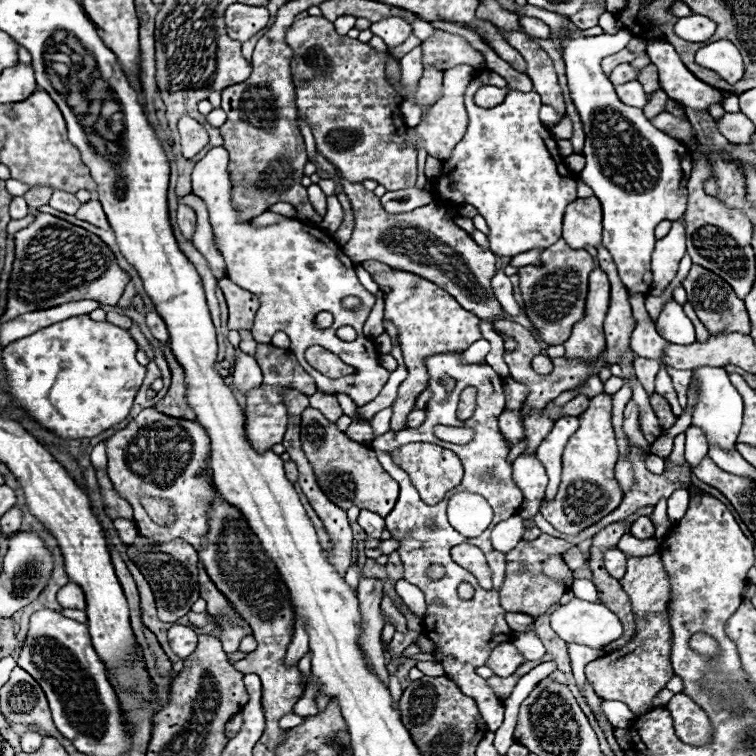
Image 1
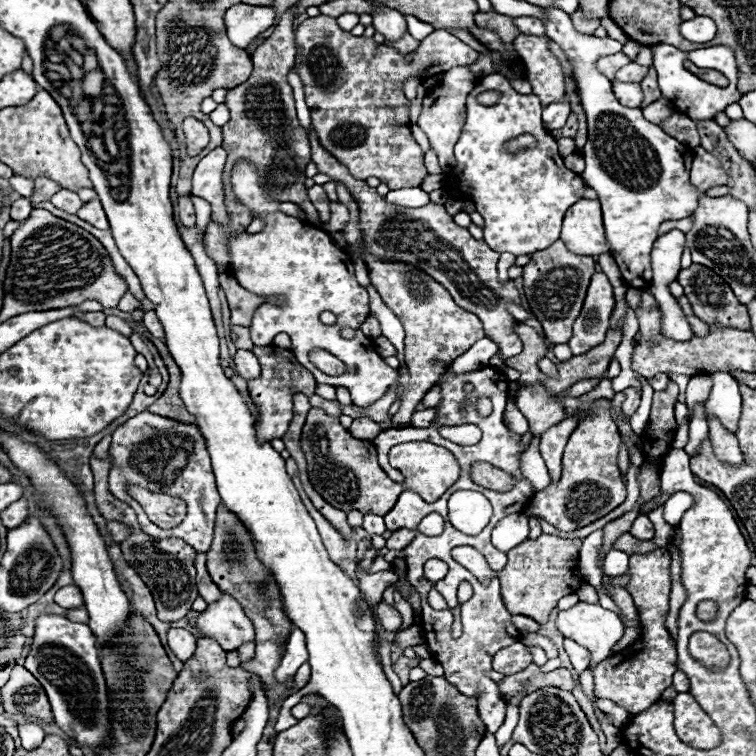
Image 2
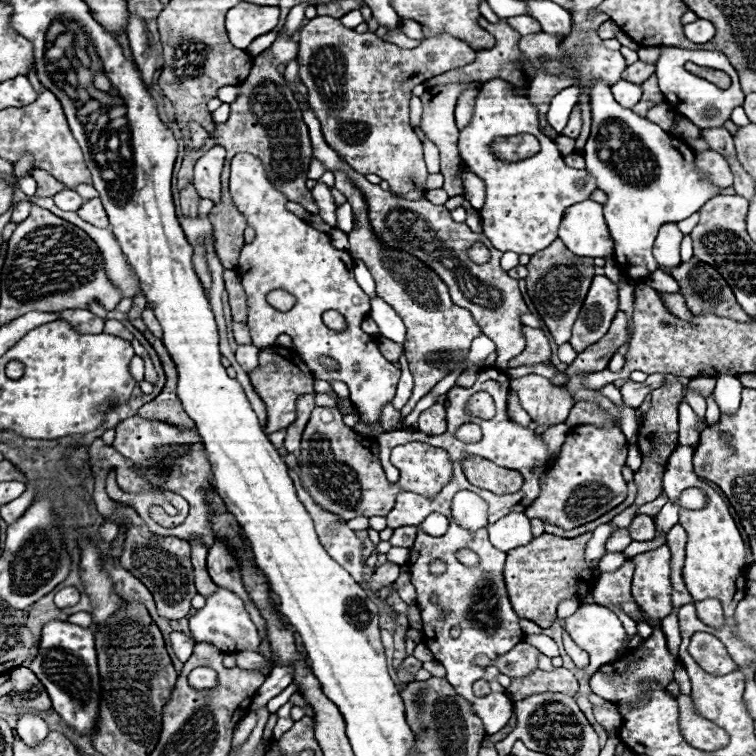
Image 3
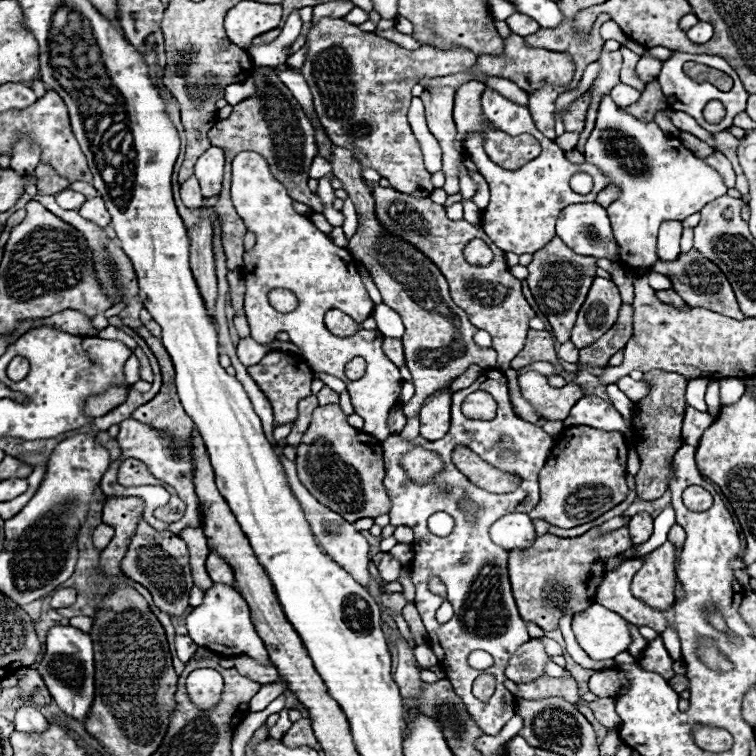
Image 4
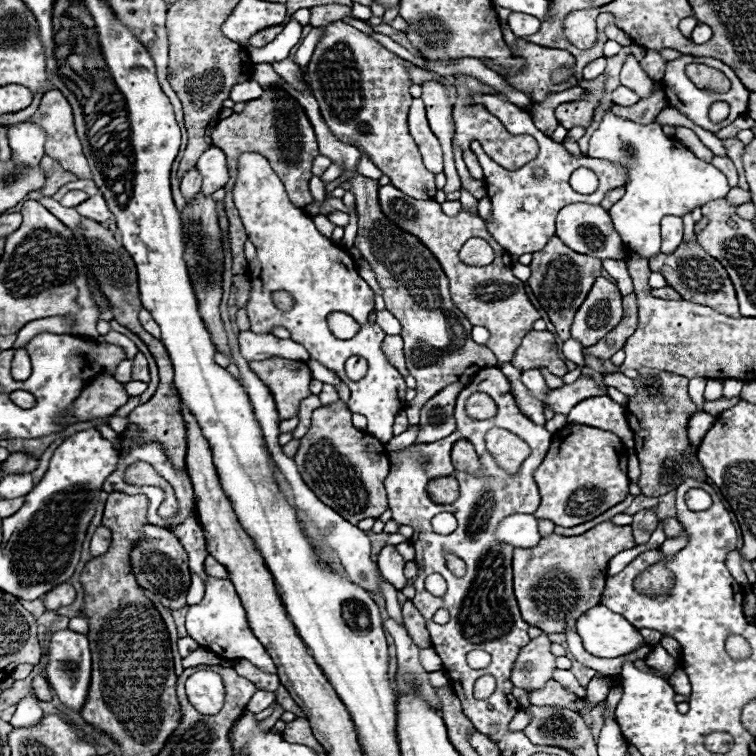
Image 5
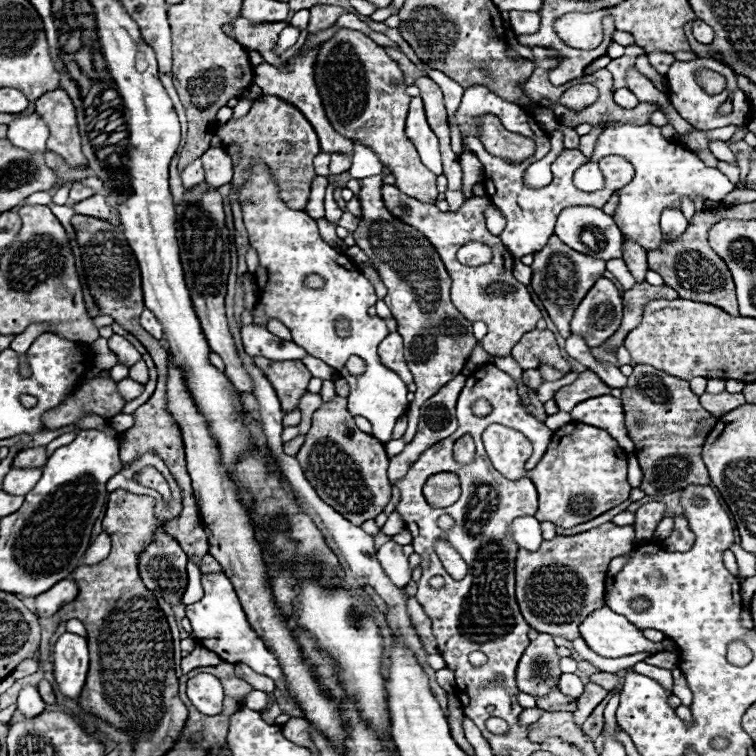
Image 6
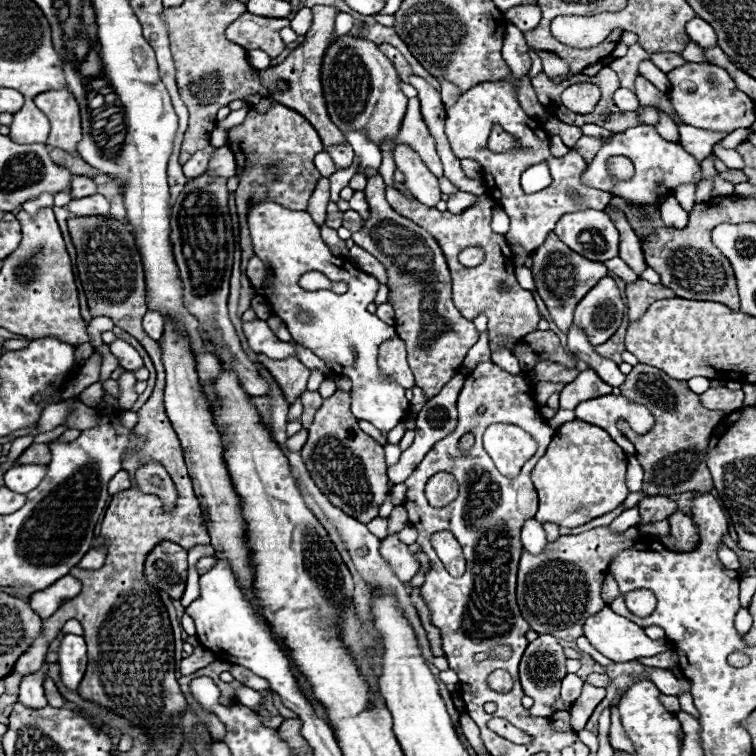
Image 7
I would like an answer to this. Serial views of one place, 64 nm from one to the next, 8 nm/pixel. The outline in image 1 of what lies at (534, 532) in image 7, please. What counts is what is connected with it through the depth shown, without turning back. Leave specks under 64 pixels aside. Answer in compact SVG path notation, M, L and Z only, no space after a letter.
M514 514L512 518L508 518L508 520L494 526L492 546L500 552L510 552L522 540L522 534L524 534L522 518L518 514Z

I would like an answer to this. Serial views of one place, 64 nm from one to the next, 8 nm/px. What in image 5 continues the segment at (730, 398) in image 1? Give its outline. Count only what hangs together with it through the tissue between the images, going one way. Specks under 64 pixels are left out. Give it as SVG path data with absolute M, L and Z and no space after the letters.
M736 378L724 380L724 398L736 398L736 396L740 396L742 386L744 386L742 380L736 380Z

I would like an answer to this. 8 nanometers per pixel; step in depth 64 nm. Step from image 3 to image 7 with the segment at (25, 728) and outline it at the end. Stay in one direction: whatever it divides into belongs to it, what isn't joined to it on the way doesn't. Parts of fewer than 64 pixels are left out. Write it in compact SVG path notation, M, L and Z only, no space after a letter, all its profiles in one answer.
M28 674L26 678L22 678L18 702L24 704L26 708L36 708L36 710L38 710L38 708L44 708L48 702L46 702L46 698L44 698L42 680L44 680L44 676L36 678L36 674Z

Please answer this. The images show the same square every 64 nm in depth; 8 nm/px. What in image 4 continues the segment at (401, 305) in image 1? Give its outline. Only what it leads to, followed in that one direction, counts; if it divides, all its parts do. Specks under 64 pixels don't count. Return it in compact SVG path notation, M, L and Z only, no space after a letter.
M332 146L332 172L342 182L342 188L348 192L358 214L358 228L356 234L350 238L348 250L366 266L384 298L384 304L396 310L406 326L402 342L406 366L412 372L416 392L414 398L402 406L402 410L406 416L414 416L424 398L464 374L470 364L494 368L496 352L480 350L474 346L472 336L478 328L470 322L468 314L450 300L448 282L444 280L440 270L428 258L424 258L422 252L416 252L416 248L404 244L402 240L394 240L378 226L370 184L362 178L360 164L356 164L352 152Z

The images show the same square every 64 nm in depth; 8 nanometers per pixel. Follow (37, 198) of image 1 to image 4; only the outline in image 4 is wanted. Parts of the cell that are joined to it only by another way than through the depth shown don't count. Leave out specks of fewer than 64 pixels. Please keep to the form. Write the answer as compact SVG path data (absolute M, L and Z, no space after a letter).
M40 162L34 170L34 176L38 180L38 194L44 194L44 196L54 196L58 192L62 192L64 188L68 188L68 180L56 176L56 172L52 172L52 168L48 168L48 164Z

